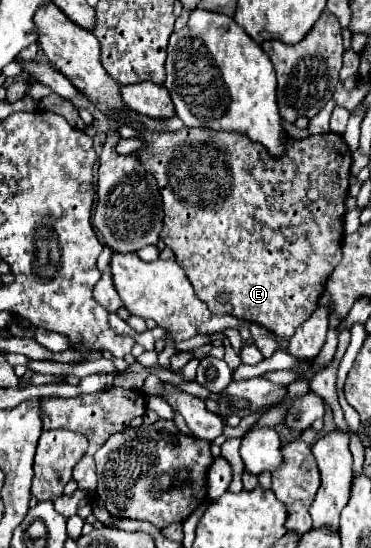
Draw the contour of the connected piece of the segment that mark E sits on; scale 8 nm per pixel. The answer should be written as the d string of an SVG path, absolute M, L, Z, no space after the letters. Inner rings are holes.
M130 120L124 124L138 130L144 148L136 156L144 170L156 178L162 194L164 226L160 240L174 252L196 296L208 304L212 314L232 314L268 328L278 338L290 338L318 308L326 280L342 260L342 216L352 164L342 136L328 132L306 140L288 140L286 154L272 158L262 144L234 132L184 126L176 134L154 134L154 130L142 130ZM222 294L230 298L224 300Z

